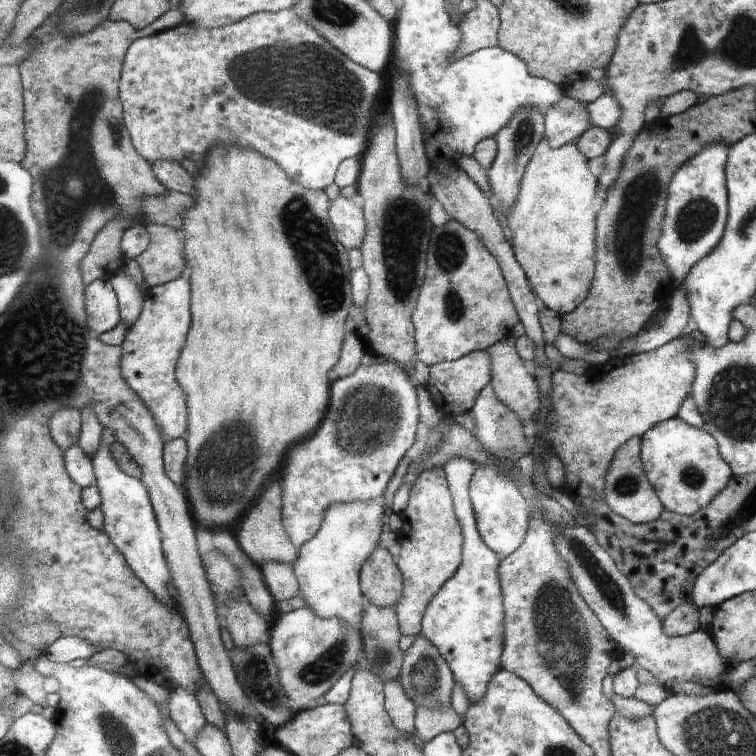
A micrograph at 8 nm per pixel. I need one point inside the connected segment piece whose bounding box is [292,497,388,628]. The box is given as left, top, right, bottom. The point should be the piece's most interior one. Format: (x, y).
(326, 568)

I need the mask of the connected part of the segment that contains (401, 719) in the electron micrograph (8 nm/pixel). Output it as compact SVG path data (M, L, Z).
M399 678L387 680L384 691L387 695L387 713L391 715L395 728L412 737L417 711L415 702L406 694Z

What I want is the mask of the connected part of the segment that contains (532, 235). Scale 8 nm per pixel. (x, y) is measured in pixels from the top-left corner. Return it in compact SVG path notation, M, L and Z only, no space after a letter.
M544 139L523 174L519 199L504 217L515 257L526 271L531 288L546 307L561 315L578 308L591 292L596 238L592 208L598 185L575 142L552 149Z

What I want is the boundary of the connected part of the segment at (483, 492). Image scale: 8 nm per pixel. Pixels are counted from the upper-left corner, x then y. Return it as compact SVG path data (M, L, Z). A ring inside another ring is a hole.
M485 464L483 468L476 468L468 483L468 496L474 506L475 521L482 540L498 556L505 558L523 544L531 511L527 499L518 488L518 482L514 476L509 480L504 469L504 466L497 468Z

